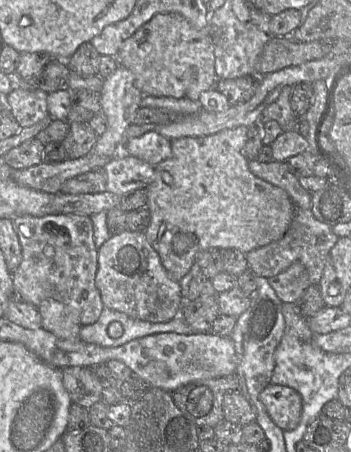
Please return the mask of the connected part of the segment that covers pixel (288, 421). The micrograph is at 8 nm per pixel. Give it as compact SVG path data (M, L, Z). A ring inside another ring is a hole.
M270 383L260 393L272 421L283 431L294 430L300 423L303 404L300 394L291 387Z

